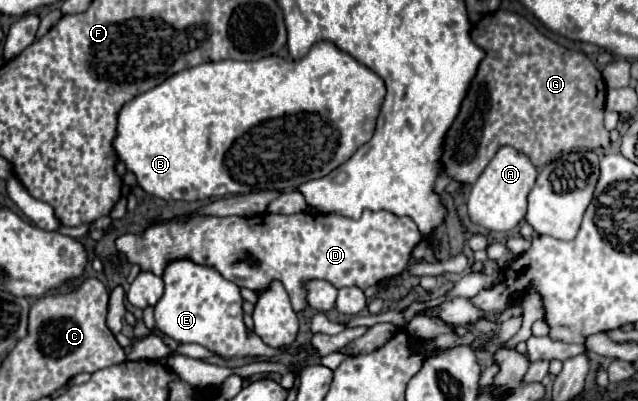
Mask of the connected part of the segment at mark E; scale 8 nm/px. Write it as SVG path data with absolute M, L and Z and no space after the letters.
M188 258L170 260L162 274L164 294L154 306L156 328L174 338L180 344L196 342L216 356L230 360L240 356L274 356L278 354L274 348L264 344L260 336L250 332L244 324L242 314L242 296L240 288L226 280L216 268L196 264Z

